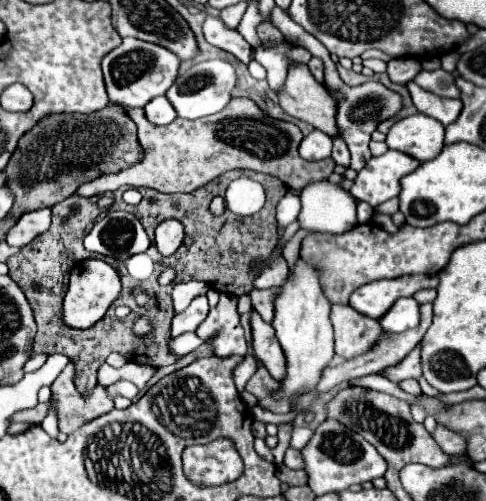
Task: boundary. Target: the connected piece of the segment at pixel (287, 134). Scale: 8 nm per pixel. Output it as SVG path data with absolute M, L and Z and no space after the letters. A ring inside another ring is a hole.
M234 97L220 113L194 121L178 117L170 125L162 127L150 123L144 117L144 109L128 109L128 115L138 127L138 141L146 153L144 159L116 175L102 175L92 183L84 183L84 187L80 187L76 195L102 195L106 191L116 191L122 185L150 187L162 193L192 193L230 169L252 169L278 177L286 187L304 189L312 181L328 179L328 175L332 175L334 171L334 163L330 157L322 161L304 161L298 155L298 145L302 141L300 129L294 123L266 115L248 97ZM222 139L230 139L230 143L240 143L240 147L230 145Z

